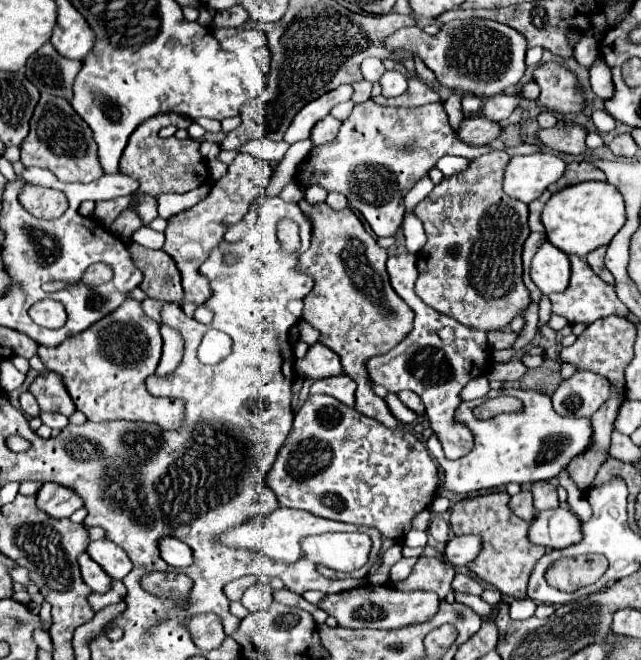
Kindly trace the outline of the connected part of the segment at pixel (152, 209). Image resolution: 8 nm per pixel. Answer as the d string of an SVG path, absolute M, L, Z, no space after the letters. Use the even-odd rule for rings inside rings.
M138 196L136 198L136 204L138 204L138 214L144 222L150 222L158 216L158 210L156 210L156 202L152 202L152 198L144 198L144 196Z

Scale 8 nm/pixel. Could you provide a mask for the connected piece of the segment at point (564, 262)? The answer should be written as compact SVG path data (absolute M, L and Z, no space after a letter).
M544 242L532 260L530 276L542 294L562 292L570 280L570 260L562 250Z

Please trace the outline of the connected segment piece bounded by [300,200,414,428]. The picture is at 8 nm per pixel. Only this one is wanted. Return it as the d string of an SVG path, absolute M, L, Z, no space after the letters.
M306 200L300 202L300 208L312 222L312 246L300 256L300 270L314 278L314 294L304 298L302 318L320 332L318 342L340 356L344 374L356 380L356 410L376 418L388 428L406 428L390 414L386 402L374 394L366 370L366 360L390 352L410 334L414 322L414 312L388 282L388 250L376 244L376 238L366 232L364 224L350 208L336 212L326 204L312 206Z

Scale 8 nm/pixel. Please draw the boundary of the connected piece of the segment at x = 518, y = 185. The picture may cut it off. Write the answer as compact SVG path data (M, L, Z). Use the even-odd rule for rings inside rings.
M550 152L514 156L504 172L504 192L530 204L564 174L566 162Z

